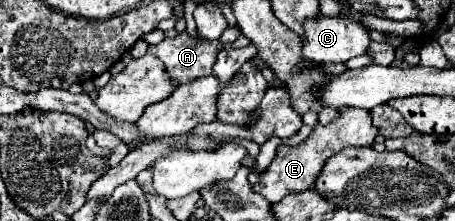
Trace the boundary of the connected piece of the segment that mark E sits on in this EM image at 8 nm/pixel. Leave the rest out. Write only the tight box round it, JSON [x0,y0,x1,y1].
[254,108,378,202]

